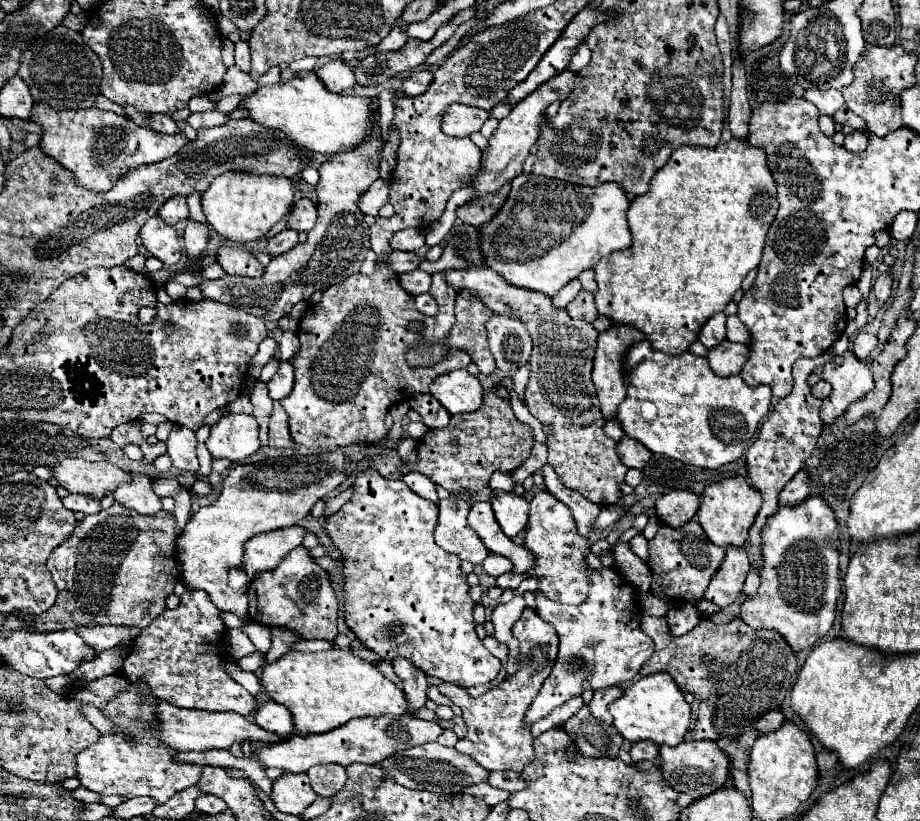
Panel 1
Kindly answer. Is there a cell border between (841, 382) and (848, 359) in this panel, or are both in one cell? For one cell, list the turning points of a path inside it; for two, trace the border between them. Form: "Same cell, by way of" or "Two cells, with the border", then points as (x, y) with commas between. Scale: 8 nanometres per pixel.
Same cell, by way of (848, 373)

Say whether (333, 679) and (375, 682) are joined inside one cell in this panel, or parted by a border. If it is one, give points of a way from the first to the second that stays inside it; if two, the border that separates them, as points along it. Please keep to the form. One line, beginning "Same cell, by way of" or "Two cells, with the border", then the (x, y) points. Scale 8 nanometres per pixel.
Same cell, by way of (354, 683)

